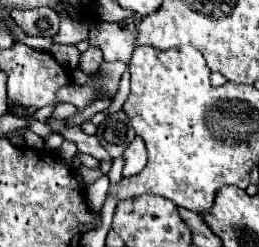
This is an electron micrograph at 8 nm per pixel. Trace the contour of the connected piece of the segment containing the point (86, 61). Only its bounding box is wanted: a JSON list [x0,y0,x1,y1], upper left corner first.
[79,47,103,75]

